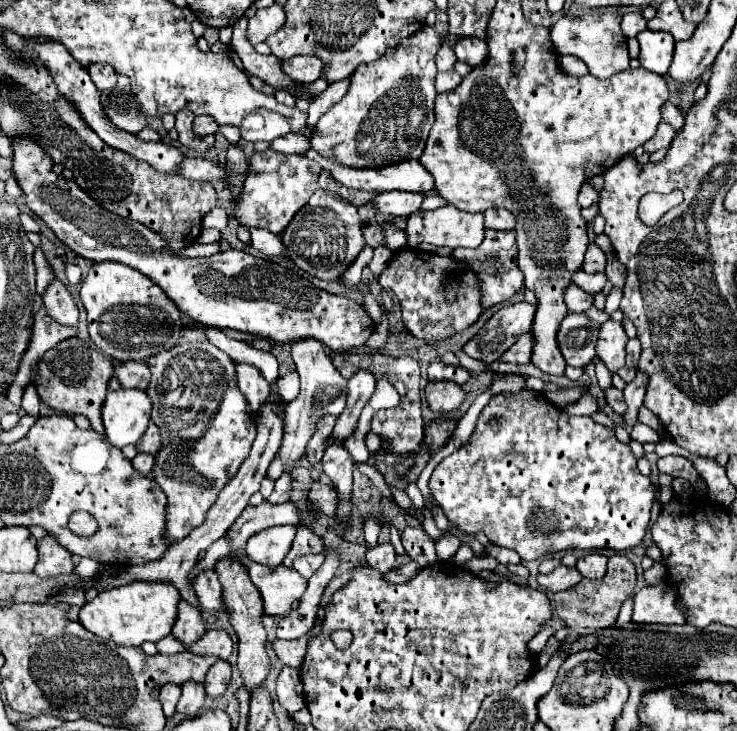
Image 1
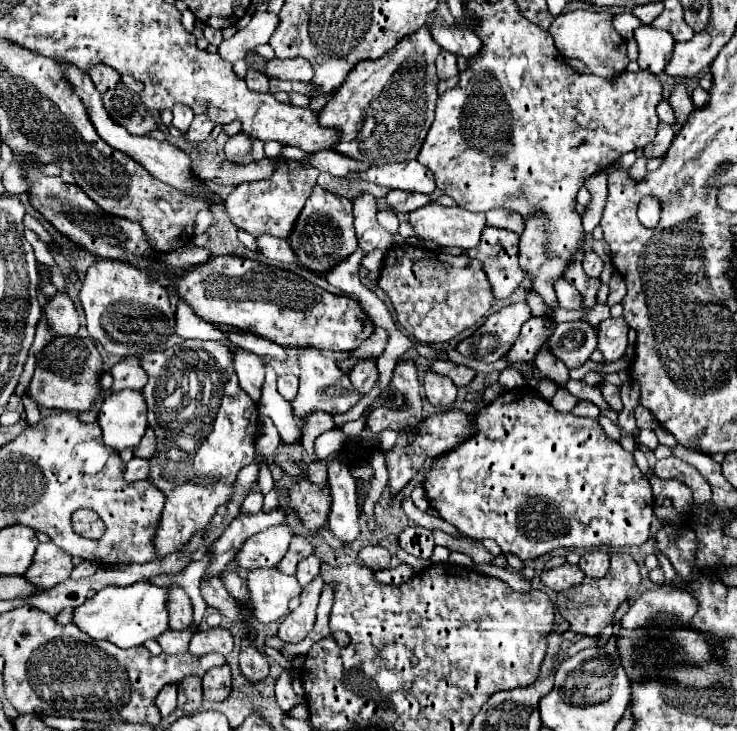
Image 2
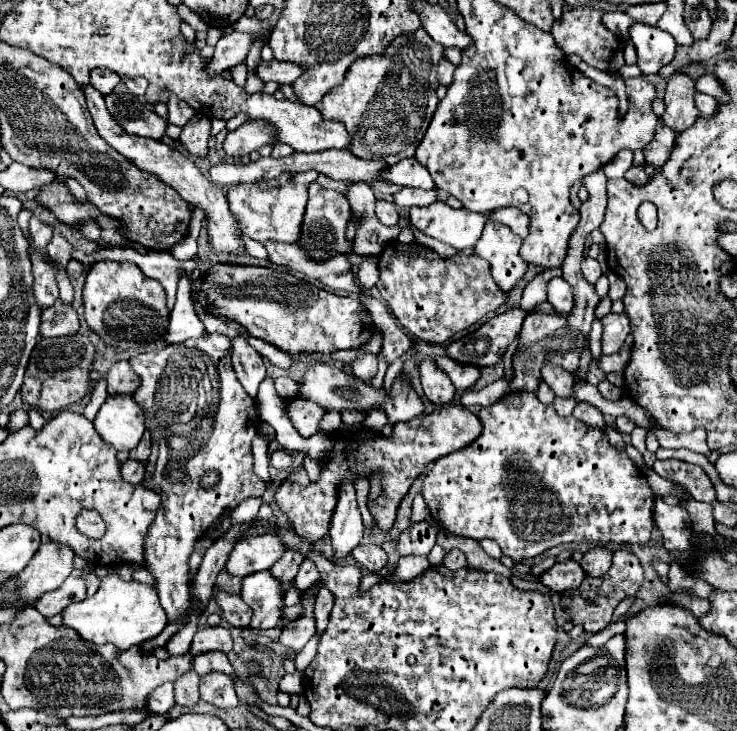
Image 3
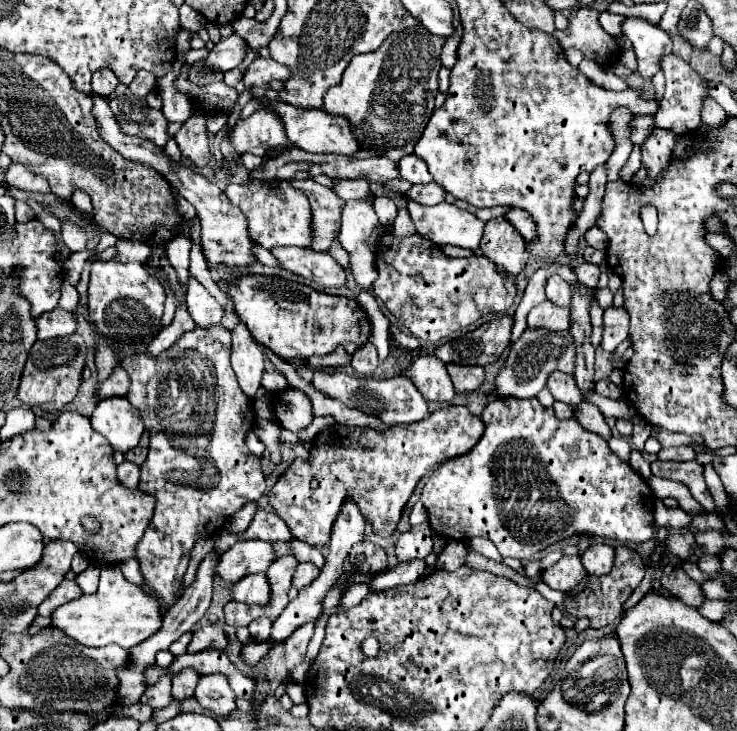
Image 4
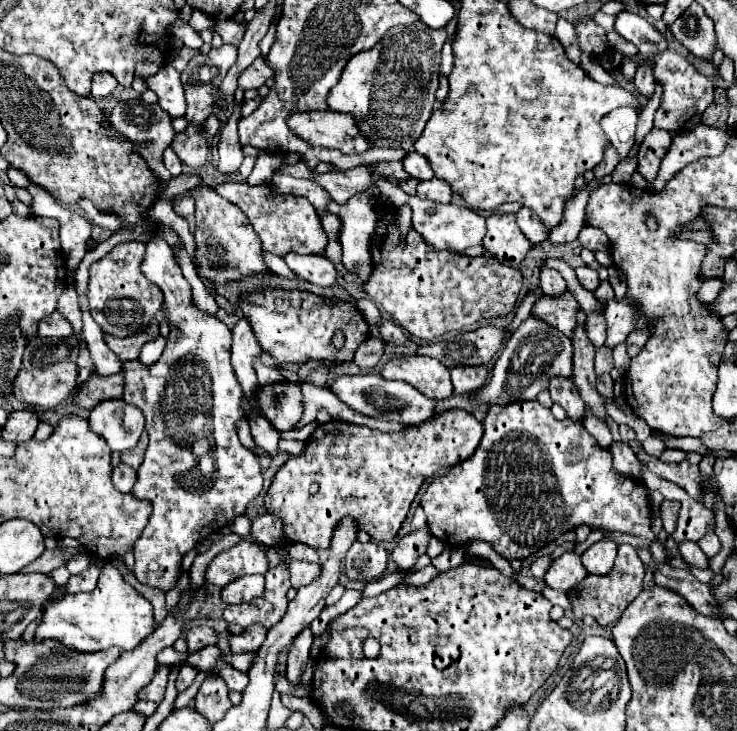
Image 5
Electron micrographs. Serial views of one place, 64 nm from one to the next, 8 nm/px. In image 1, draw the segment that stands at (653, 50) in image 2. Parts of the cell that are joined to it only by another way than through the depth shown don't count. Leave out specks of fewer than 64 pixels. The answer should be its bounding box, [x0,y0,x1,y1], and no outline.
[636,30,674,76]

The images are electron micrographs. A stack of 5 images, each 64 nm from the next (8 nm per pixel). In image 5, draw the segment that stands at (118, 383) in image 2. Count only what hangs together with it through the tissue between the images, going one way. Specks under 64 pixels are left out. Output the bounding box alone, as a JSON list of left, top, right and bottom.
[78,374,124,410]

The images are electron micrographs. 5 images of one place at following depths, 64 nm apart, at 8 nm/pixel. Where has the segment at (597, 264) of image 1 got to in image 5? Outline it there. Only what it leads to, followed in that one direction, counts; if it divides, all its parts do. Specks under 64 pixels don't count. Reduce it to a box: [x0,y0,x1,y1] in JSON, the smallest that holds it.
[576,266,600,292]

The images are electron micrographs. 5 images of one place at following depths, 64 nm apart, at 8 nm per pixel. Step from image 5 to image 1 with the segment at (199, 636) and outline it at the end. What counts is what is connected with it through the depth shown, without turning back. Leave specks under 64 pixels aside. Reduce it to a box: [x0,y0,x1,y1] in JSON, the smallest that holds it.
[188,630,232,660]

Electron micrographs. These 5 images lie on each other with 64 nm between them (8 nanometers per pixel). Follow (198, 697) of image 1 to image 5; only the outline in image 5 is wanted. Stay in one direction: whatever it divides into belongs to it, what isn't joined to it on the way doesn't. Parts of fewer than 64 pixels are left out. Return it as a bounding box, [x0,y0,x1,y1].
[176,666,198,692]

